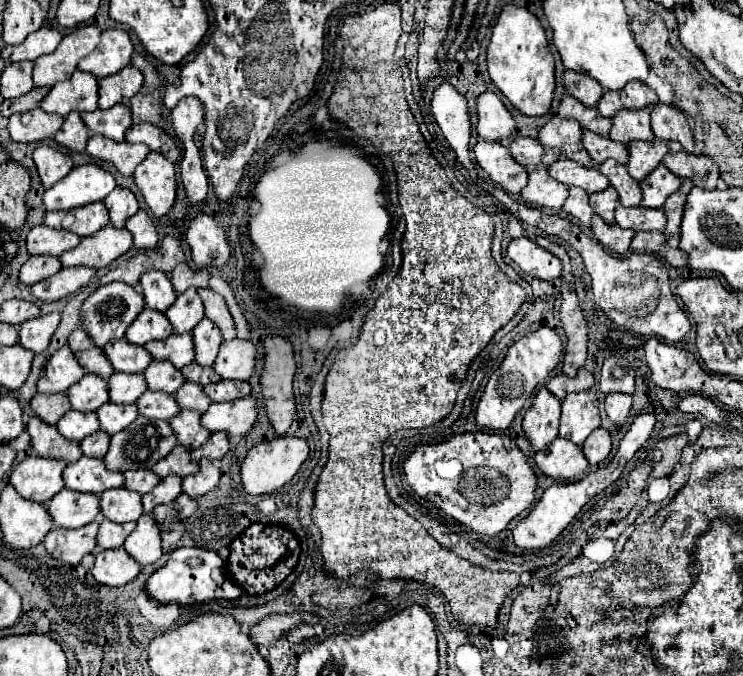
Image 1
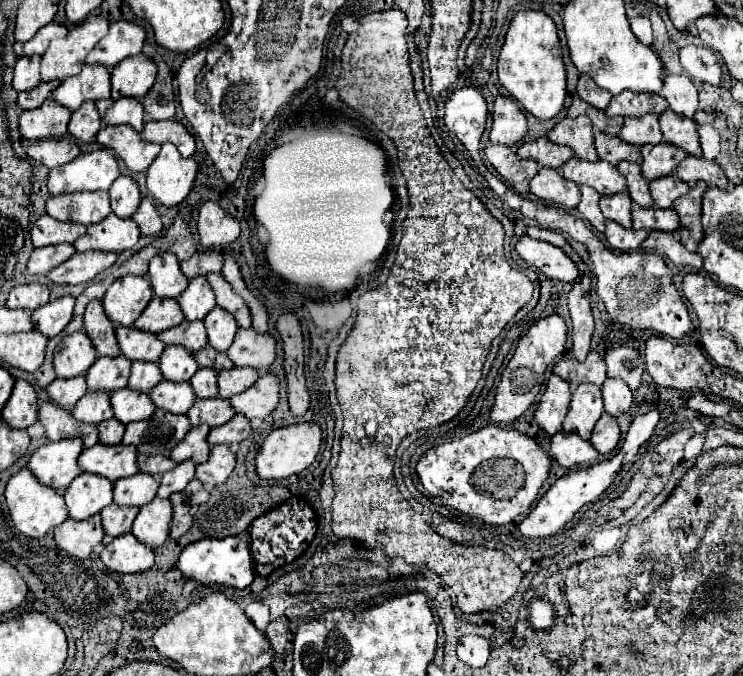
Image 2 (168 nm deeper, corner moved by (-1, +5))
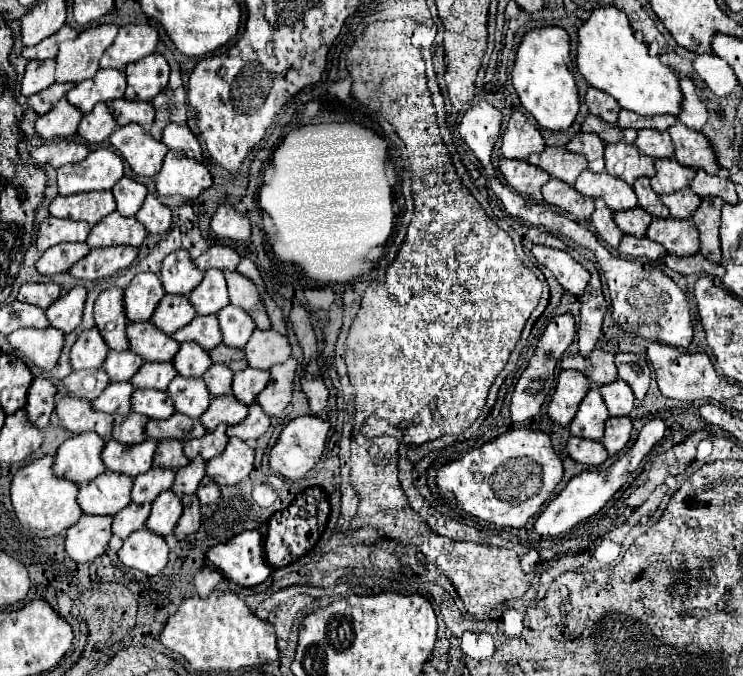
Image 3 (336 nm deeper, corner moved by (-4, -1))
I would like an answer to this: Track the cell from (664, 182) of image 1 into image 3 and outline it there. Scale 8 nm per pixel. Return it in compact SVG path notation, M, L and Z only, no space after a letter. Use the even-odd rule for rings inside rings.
M686 188L682 192L672 192L670 196L660 196L660 200L664 206L668 206L668 210L674 218L690 218L692 212L702 202L702 198L698 194L694 194L690 188Z

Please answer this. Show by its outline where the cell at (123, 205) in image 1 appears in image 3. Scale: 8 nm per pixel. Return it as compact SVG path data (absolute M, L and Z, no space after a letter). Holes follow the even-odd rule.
M124 176L118 184L114 184L112 192L114 192L116 204L118 204L118 212L122 216L134 216L140 210L142 202L148 194L148 190L142 184L138 184L136 180L132 180L128 176Z

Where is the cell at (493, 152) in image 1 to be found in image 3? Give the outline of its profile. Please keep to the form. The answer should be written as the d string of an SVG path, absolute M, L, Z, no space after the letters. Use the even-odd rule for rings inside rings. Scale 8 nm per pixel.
M500 160L500 172L506 178L506 182L520 192L522 196L528 196L536 202L542 202L542 186L550 180L550 176L524 160Z

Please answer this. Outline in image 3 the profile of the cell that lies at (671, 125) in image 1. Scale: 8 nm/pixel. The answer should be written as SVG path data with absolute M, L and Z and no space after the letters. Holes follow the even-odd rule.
M678 120L672 128L668 128L668 134L672 136L672 144L676 148L676 160L682 166L706 170L708 174L718 174L720 166L716 154L712 150L712 144L702 132L694 132Z

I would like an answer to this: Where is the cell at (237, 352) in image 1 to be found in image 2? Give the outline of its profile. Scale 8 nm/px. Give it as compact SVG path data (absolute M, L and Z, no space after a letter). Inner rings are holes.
M251 328L237 330L233 344L229 346L229 350L225 354L231 358L231 362L235 366L251 366L251 368L255 368L259 372L265 372L271 366L271 362L275 360L275 338L269 336L269 334L257 334Z

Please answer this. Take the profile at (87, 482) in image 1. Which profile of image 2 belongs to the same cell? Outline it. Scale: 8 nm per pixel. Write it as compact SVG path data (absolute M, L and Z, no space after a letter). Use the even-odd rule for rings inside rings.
M95 444L87 450L83 450L83 454L79 456L77 462L83 472L103 476L111 482L137 474L135 446Z

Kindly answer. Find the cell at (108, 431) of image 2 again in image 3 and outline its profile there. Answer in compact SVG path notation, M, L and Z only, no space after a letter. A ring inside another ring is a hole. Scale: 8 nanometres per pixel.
M132 412L130 416L114 416L114 438L122 444L138 444L146 440L146 432L142 432L142 428L146 428L148 424L148 416L142 416L138 412Z

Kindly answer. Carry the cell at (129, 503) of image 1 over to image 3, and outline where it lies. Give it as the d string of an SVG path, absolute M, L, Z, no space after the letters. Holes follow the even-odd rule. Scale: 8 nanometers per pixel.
M150 468L150 472L136 476L132 488L132 502L154 502L160 492L168 490L174 484L174 476L176 472L170 468Z

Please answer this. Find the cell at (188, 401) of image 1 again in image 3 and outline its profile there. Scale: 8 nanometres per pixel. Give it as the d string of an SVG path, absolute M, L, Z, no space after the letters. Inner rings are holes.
M212 364L204 376L210 394L212 396L228 394L232 388L232 376L234 376L234 372L230 372L230 368L226 368L226 364Z

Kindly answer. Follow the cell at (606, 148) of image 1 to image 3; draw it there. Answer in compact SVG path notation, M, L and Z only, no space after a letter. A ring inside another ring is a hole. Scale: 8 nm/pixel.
M618 142L618 144L608 144L606 152L606 172L624 180L626 184L634 184L636 178L654 176L654 160L642 152L638 152L636 146Z

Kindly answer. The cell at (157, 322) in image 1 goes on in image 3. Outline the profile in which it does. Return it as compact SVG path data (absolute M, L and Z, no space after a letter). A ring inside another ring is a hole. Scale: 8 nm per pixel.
M166 294L152 316L152 324L158 330L172 336L176 330L190 324L194 320L194 316L196 316L196 312L194 312L194 306L190 304L188 296Z

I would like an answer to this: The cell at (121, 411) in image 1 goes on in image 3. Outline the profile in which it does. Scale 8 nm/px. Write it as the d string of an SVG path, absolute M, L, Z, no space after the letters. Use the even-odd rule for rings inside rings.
M136 390L132 396L132 410L146 414L154 420L164 420L170 418L176 408L174 402L170 402L170 396L166 396L166 392L162 390Z

